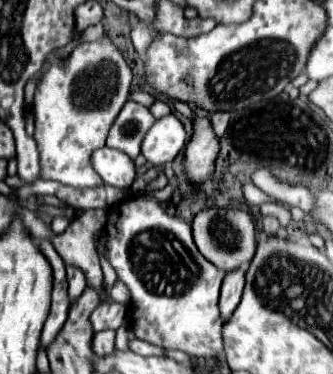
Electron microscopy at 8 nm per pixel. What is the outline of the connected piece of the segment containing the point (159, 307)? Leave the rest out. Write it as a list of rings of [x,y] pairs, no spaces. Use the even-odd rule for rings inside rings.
[[[130,197],[110,211],[106,225],[106,255],[116,275],[130,289],[130,329],[134,337],[164,349],[180,349],[192,357],[214,357],[222,353],[222,317],[218,311],[220,283],[224,271],[202,257],[192,241],[192,229],[184,219],[168,215],[156,199]]]

